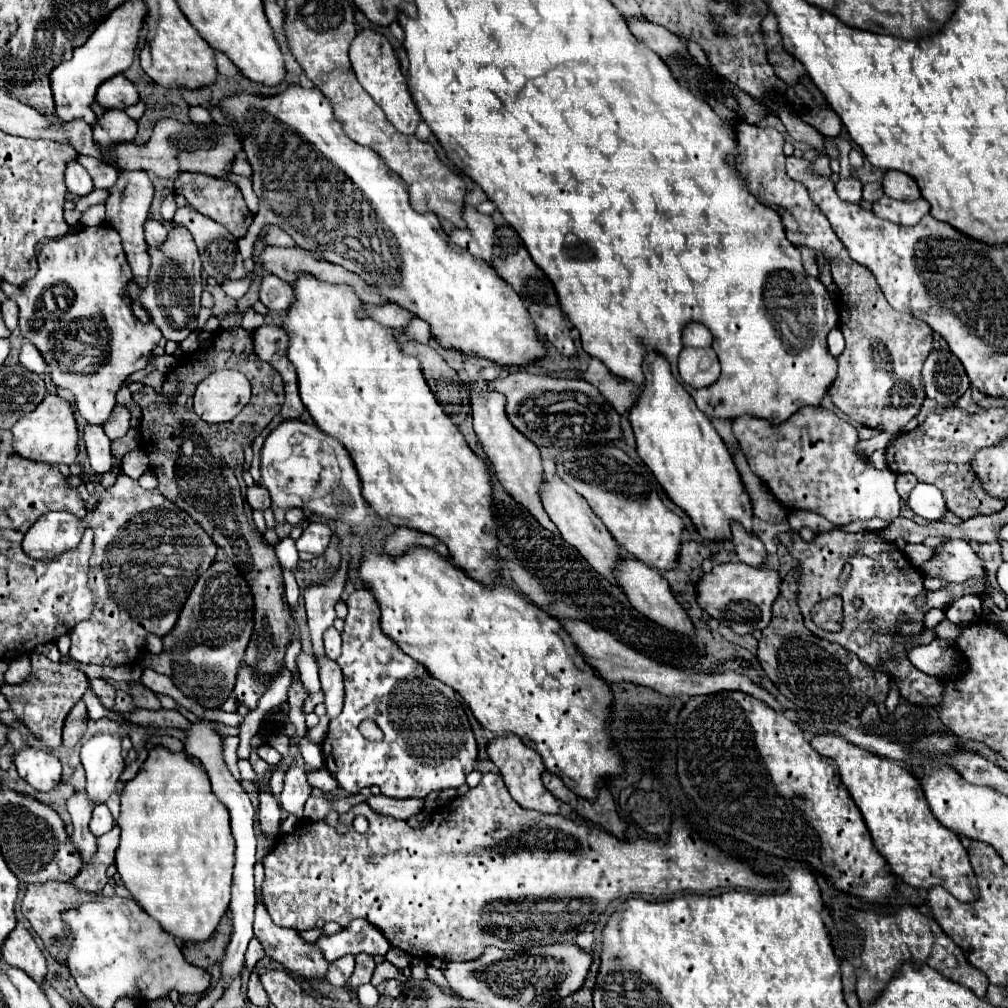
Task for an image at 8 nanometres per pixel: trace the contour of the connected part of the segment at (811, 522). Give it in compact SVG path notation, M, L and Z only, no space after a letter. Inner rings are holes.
M799 510L793 512L788 516L788 521L791 530L800 530L803 526L808 526L809 528L812 528L816 534L832 528L832 524L830 524L826 518L822 518L820 514L810 511Z

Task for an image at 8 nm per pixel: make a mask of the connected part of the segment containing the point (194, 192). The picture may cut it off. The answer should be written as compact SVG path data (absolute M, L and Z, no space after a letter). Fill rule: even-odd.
M182 172L182 174L178 174L174 188L176 188L176 194L184 196L192 208L204 212L206 216L214 218L218 224L226 226L236 238L244 238L246 236L246 232L248 232L254 216L248 210L244 198L242 198L242 192L236 188L236 184L232 184L230 180L224 180L224 178ZM206 210L210 210L210 212L206 212Z

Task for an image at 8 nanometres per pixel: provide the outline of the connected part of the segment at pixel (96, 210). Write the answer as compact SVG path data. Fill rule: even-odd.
M104 204L90 206L80 218L80 224L84 226L100 226L102 222L104 222Z

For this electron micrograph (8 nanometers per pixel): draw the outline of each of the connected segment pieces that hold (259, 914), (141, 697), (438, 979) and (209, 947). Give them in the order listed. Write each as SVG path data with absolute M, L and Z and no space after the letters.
M258 860L256 866L254 866L254 878L256 878L256 918L254 918L254 938L260 940L264 952L268 958L280 962L284 968L296 972L298 976L306 978L306 980L314 980L314 982L320 982L318 978L320 976L326 976L326 958L322 954L322 950L314 944L308 944L304 942L296 930L288 930L288 928L280 928L272 922L272 918L268 916L266 912L266 906L262 902L262 896L260 896L260 888L262 888L262 882L264 882L264 868L262 868L262 862Z
M130 682L128 684L128 694L138 708L148 708L148 710L160 710L160 700L156 694L148 688L144 688L140 682Z
M432 965L427 966L427 979L435 984L440 985L440 987L446 991L450 991L447 980L444 978L441 969L437 969Z
M224 916L222 922L218 924L216 932L208 940L184 942L184 946L182 946L184 958L190 964L204 968L204 970L210 970L212 976L210 990L217 985L221 977L220 965L222 956L224 957L224 954L226 954L226 946L230 942L230 934L232 934L232 920L228 916Z

